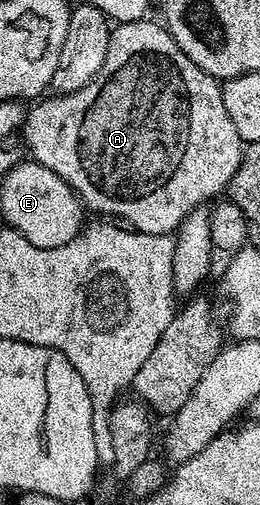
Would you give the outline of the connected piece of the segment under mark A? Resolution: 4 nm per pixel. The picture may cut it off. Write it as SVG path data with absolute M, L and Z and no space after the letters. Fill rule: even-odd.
M152 18L116 24L112 28L110 46L106 50L106 62L102 62L102 70L98 70L98 74L94 74L94 78L90 82L86 82L86 86L82 86L77 92L52 94L33 103L27 109L24 117L22 140L26 148L26 143L28 143L28 148L32 151L29 152L31 159L35 160L37 164L46 166L46 170L54 170L54 174L58 174L58 178L62 178L72 187L85 209L92 211L93 208L96 212L105 212L108 215L105 217L119 218L131 225L135 231L145 232L151 236L166 236L175 233L182 221L195 208L219 197L227 189L228 183L232 181L242 155L242 141L238 130L234 130L234 122L230 122L230 114L226 114L226 102L222 102L222 88L216 77L206 74L198 66L194 66L194 62L190 62L190 58L186 58L184 51L176 45L167 27L160 22L155 24Z

